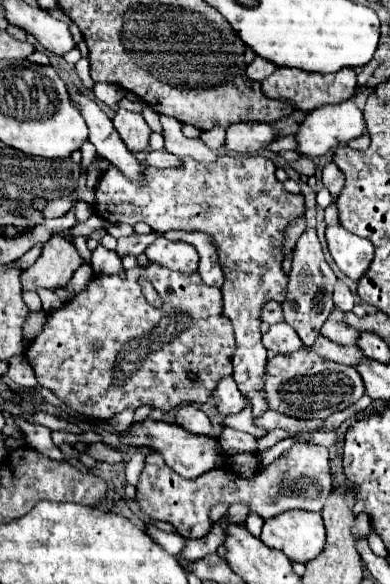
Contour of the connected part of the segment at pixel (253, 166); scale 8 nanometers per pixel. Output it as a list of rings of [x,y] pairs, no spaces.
[[[222,155],[216,163],[208,167],[208,175],[196,175],[196,161],[192,157],[180,157],[182,165],[172,169],[152,169],[144,167],[142,181],[126,181],[126,175],[120,169],[114,169],[114,165],[100,177],[100,183],[96,185],[96,205],[94,211],[106,219],[108,223],[128,223],[136,225],[138,221],[144,221],[152,227],[156,233],[166,233],[170,229],[180,231],[202,231],[206,233],[212,243],[218,249],[220,267],[224,271],[224,313],[234,325],[236,335],[236,351],[232,357],[232,379],[238,383],[238,389],[246,393],[252,401],[252,413],[262,415],[268,409],[268,403],[264,399],[264,369],[266,369],[266,347],[260,341],[260,309],[266,301],[284,301],[286,295],[286,283],[288,277],[282,273],[282,235],[284,227],[302,213],[304,199],[302,195],[292,195],[282,189],[282,183],[274,177],[274,163],[260,155]]]

